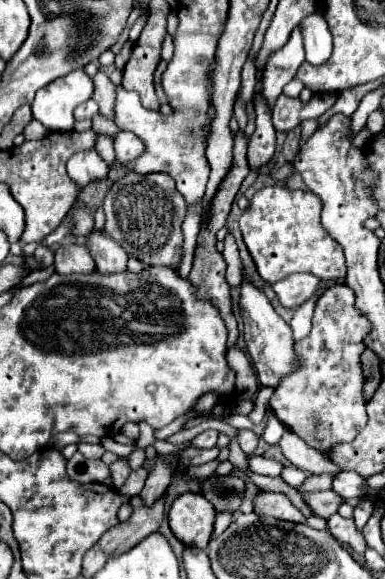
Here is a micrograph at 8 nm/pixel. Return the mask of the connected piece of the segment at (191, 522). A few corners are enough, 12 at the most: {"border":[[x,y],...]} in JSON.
{"border":[[182,494],[168,512],[172,534],[206,548],[214,528],[212,504]]}

